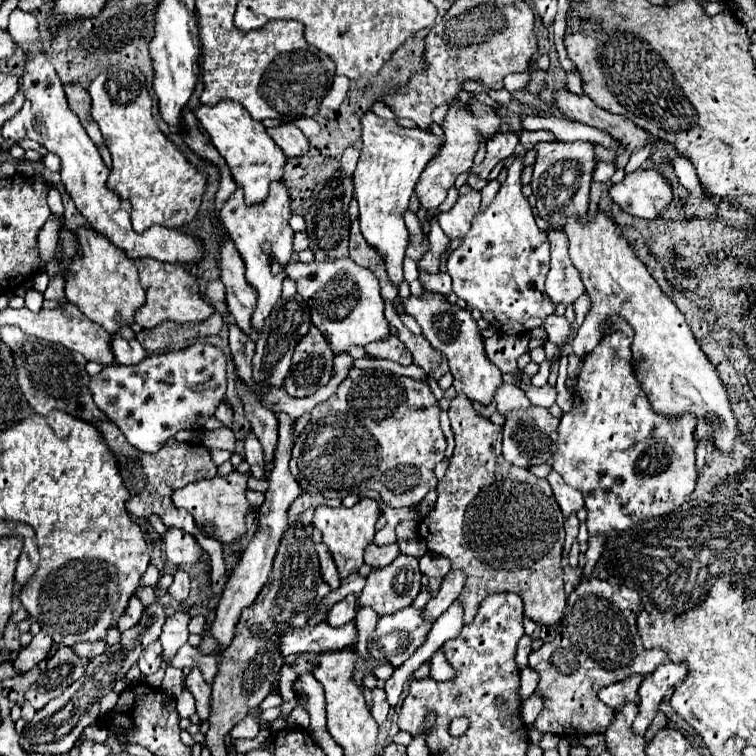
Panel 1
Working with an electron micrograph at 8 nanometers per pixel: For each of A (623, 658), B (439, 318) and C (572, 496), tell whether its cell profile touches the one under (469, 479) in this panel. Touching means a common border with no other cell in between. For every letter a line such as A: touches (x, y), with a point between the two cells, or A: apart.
A: touches (564, 610)
B: touches (465, 395)
C: touches (555, 498)

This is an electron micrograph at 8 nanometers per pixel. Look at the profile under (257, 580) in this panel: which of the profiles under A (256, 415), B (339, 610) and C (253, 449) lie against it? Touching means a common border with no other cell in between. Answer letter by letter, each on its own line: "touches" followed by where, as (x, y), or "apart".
A: touches (278, 434)
B: apart
C: touches (266, 471)

